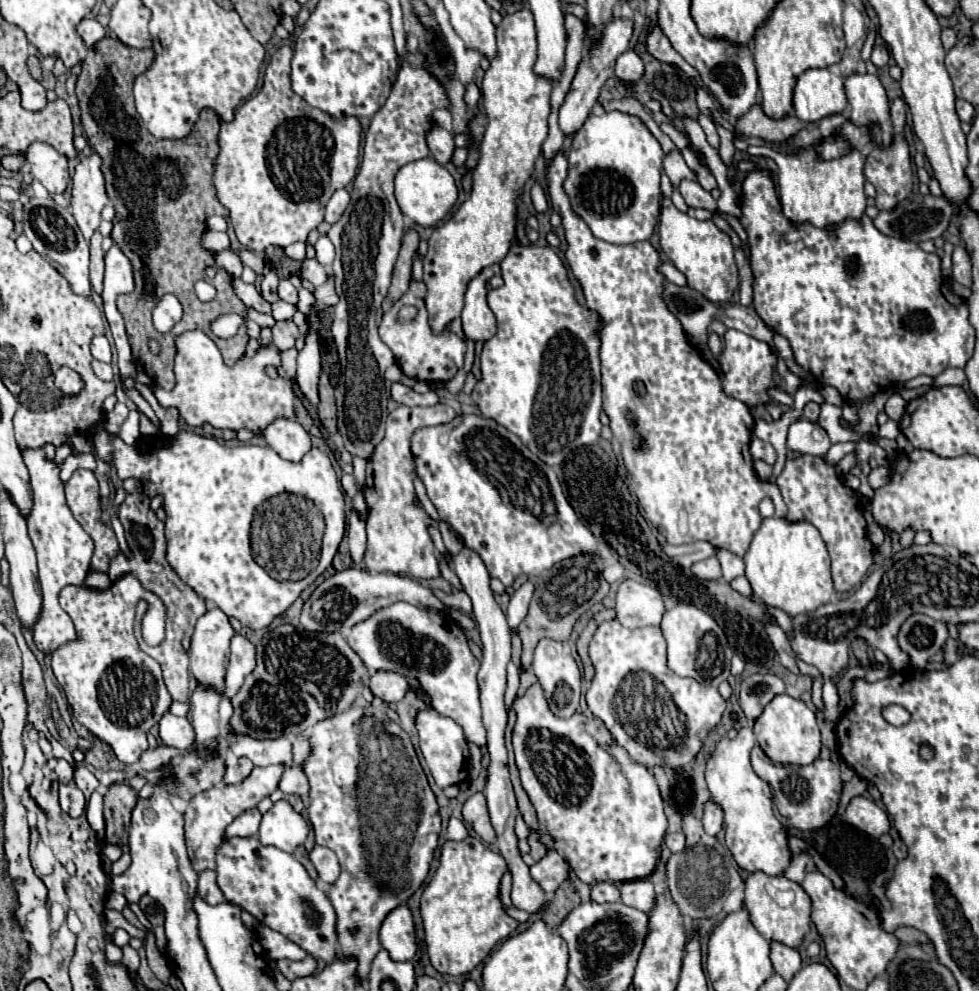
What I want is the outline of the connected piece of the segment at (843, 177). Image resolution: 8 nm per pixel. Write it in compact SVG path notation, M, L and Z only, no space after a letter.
M749 146L747 152L751 156L765 156L775 160L779 166L779 202L781 212L791 220L795 226L809 222L817 228L827 228L841 224L849 218L859 218L865 214L865 176L863 176L863 164L865 156L861 152L849 152L849 156L841 156L829 162L817 160L815 150L799 152L795 156L785 156L779 152L773 152L771 148L761 146Z

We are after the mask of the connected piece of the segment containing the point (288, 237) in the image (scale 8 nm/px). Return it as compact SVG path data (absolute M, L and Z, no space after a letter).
M281 46L267 64L263 88L255 98L249 98L231 122L221 122L217 136L219 154L213 160L213 184L219 202L229 208L229 220L235 228L239 242L253 252L263 252L269 246L285 248L293 242L305 242L309 232L323 220L323 208L337 188L353 182L359 166L361 122L357 118L333 118L317 108L311 108L301 96L291 90L291 58L293 50Z

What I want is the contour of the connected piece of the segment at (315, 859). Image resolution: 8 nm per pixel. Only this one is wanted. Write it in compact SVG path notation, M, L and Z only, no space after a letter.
M315 844L315 848L311 850L311 862L315 864L317 872L319 872L319 878L325 882L325 884L333 884L341 872L339 868L339 862L337 862L337 856L333 850L325 848L325 846L319 846Z

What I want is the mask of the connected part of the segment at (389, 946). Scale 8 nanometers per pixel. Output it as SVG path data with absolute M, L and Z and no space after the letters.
M401 904L395 908L385 922L381 924L379 938L383 938L383 948L389 952L391 960L411 960L417 952L417 942L415 942L415 924L411 910L407 904Z

